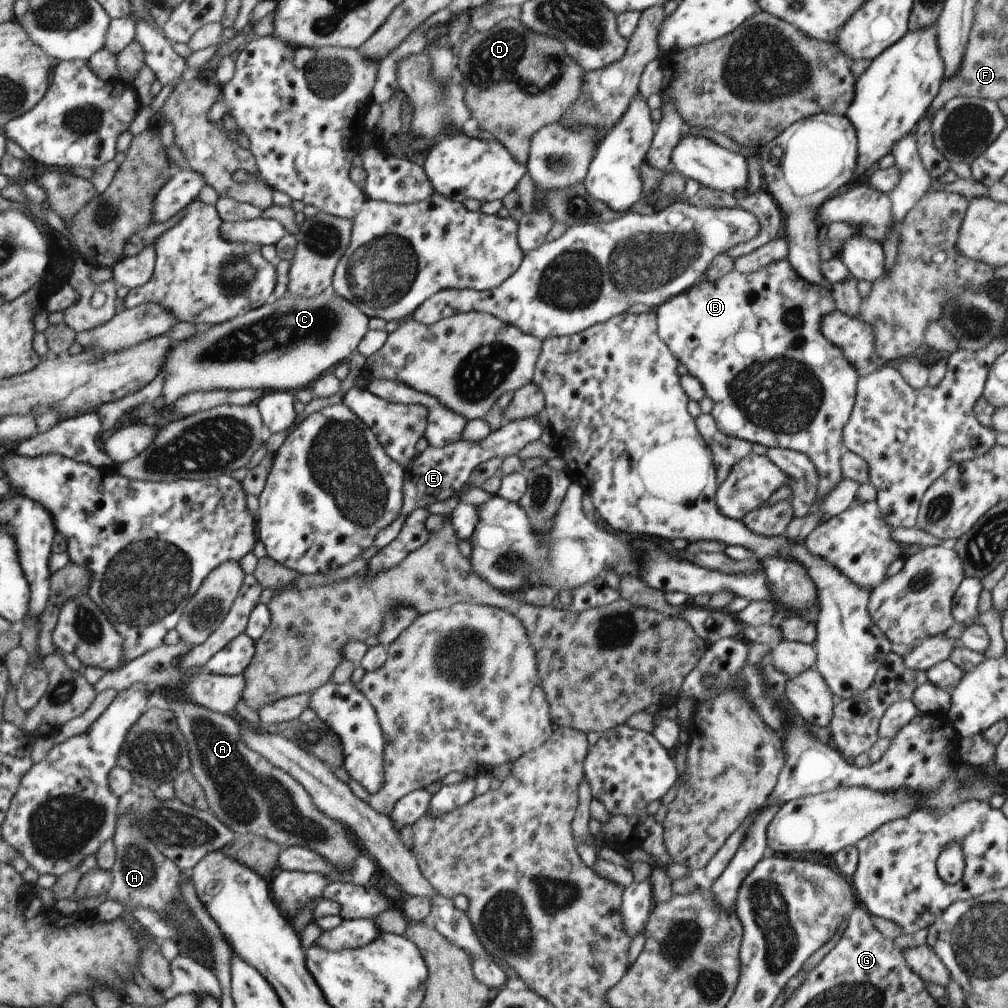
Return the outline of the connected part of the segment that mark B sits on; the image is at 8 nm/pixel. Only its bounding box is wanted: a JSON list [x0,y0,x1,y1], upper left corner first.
[655,258,859,502]

